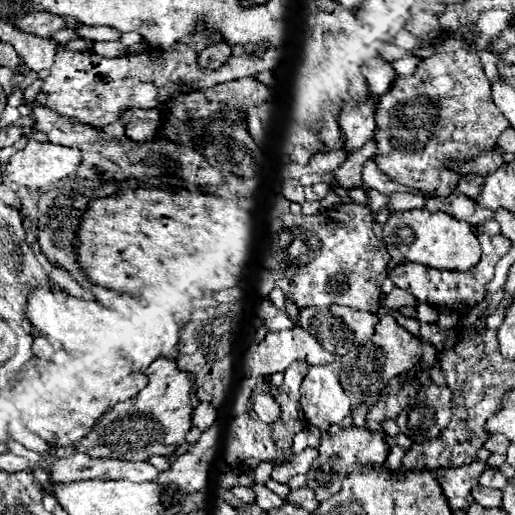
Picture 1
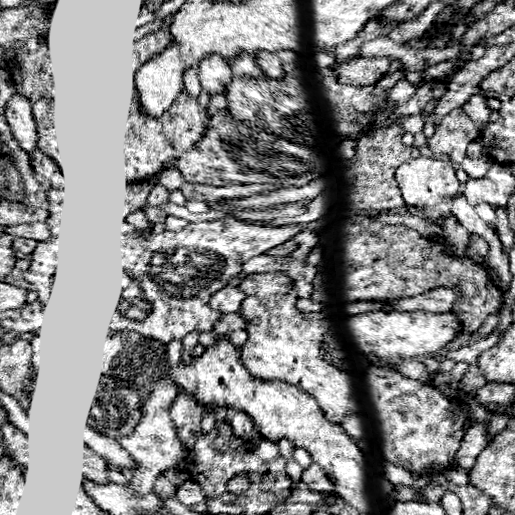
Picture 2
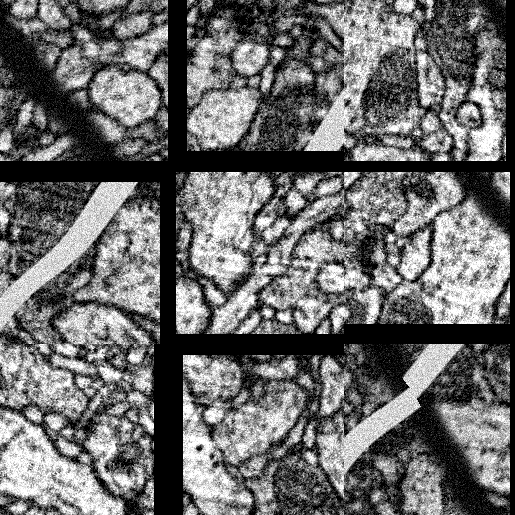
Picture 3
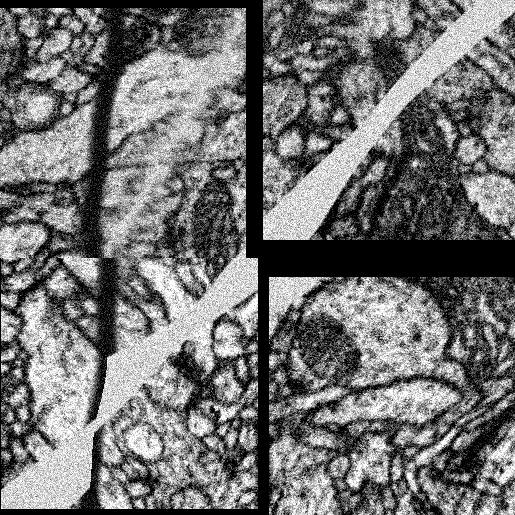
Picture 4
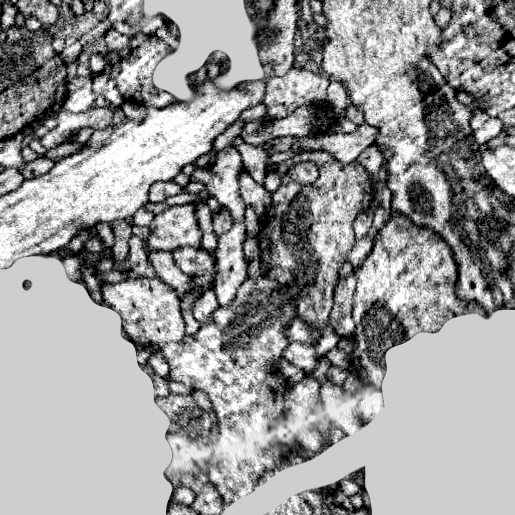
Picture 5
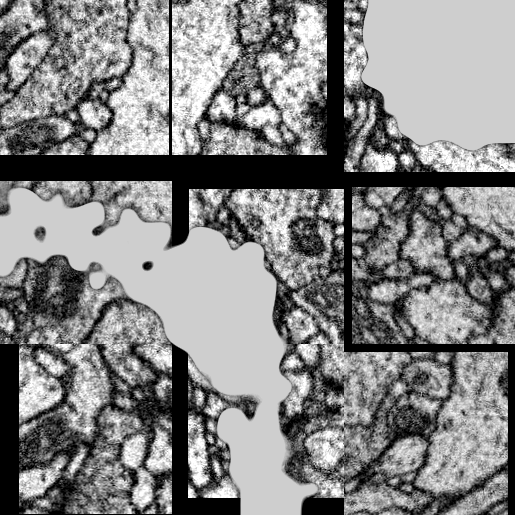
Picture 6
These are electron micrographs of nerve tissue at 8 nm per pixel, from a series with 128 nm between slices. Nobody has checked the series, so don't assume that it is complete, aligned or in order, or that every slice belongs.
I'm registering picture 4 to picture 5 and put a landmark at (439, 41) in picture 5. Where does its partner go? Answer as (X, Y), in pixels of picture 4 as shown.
(416, 36)

